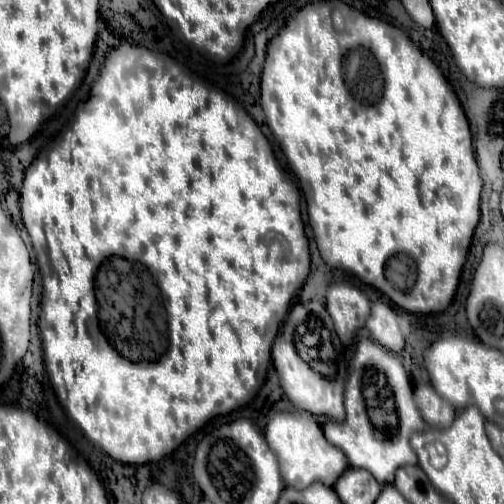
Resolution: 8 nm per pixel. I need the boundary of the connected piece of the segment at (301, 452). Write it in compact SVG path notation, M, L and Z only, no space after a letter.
M277 412L265 428L265 440L267 440L269 448L273 450L273 454L277 456L281 478L283 478L285 486L291 486L295 490L303 490L313 482L333 486L337 482L337 478L349 468L345 454L325 440L319 424L315 422L315 418L311 414Z

